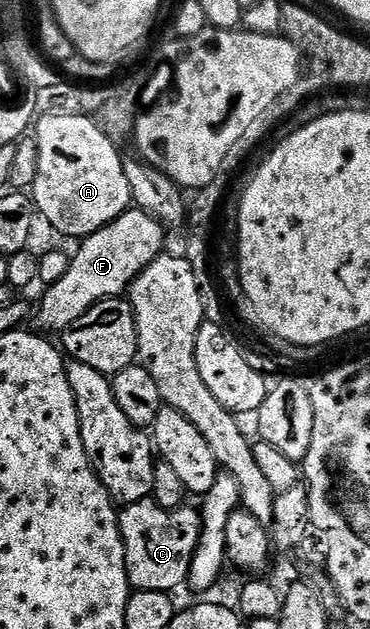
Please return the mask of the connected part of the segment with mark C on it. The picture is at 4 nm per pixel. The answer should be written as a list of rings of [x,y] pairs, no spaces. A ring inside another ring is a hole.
[[[153,499],[122,506],[119,530],[125,543],[127,578],[135,591],[171,593],[178,585],[188,584],[189,567],[201,539],[202,516],[184,503],[178,509],[166,509]]]

